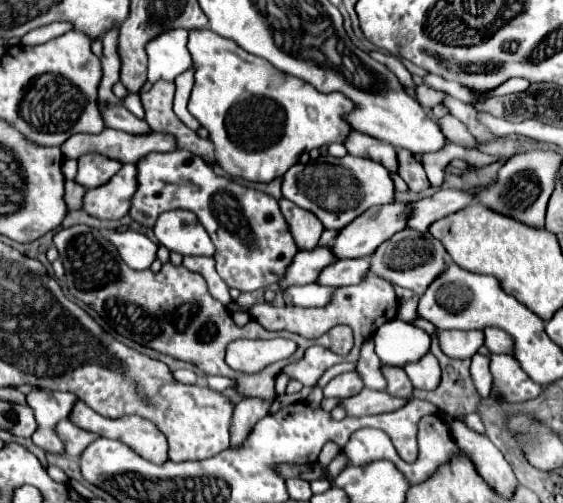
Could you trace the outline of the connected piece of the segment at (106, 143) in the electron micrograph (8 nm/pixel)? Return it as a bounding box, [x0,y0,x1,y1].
[61,129,177,163]

